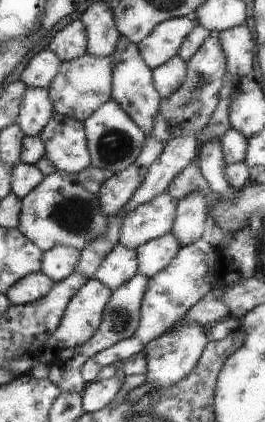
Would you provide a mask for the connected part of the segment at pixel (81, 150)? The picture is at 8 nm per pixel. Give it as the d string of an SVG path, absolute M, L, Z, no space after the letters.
M57 113L40 138L48 151L46 156L61 171L81 174L94 162L85 122Z

